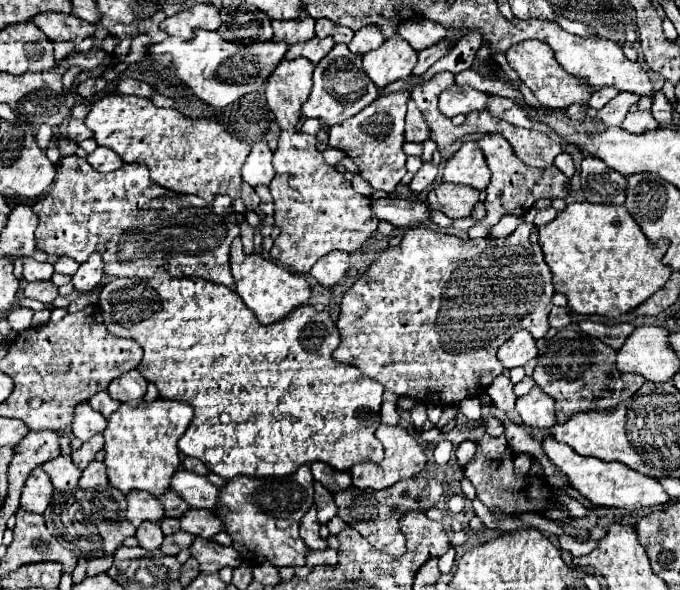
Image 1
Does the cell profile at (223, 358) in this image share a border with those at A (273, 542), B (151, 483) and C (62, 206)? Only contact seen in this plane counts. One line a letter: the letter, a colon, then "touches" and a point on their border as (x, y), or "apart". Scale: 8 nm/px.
A: touches (268, 476)
B: touches (188, 423)
C: touches (177, 277)

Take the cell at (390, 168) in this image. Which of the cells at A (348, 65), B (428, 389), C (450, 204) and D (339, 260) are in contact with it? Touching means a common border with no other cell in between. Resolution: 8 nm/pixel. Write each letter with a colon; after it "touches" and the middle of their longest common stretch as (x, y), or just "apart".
A: touches (356, 114)
B: apart
C: apart
D: apart

